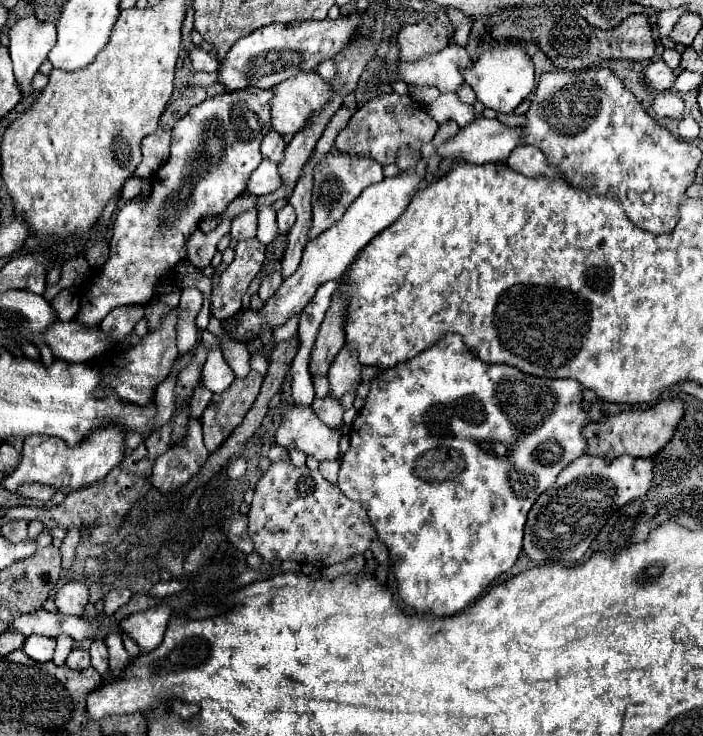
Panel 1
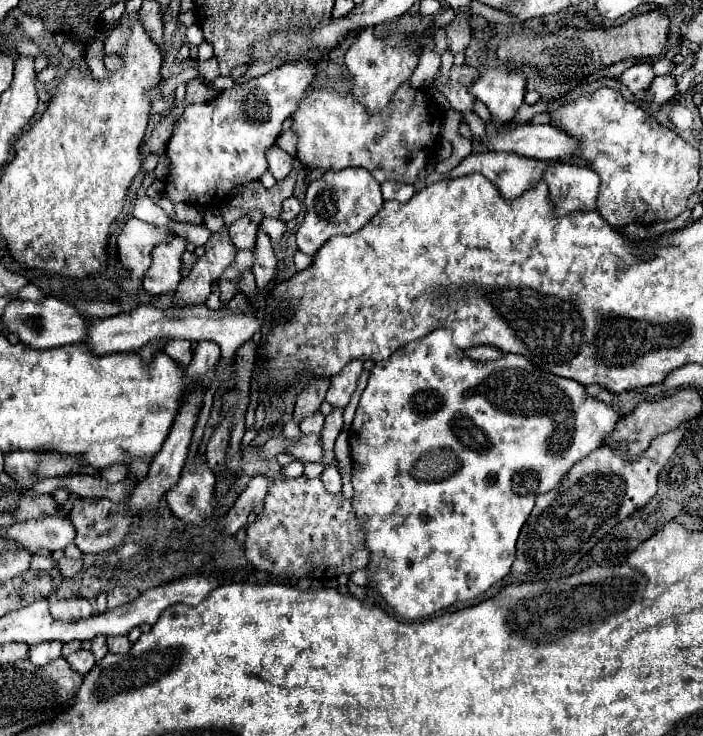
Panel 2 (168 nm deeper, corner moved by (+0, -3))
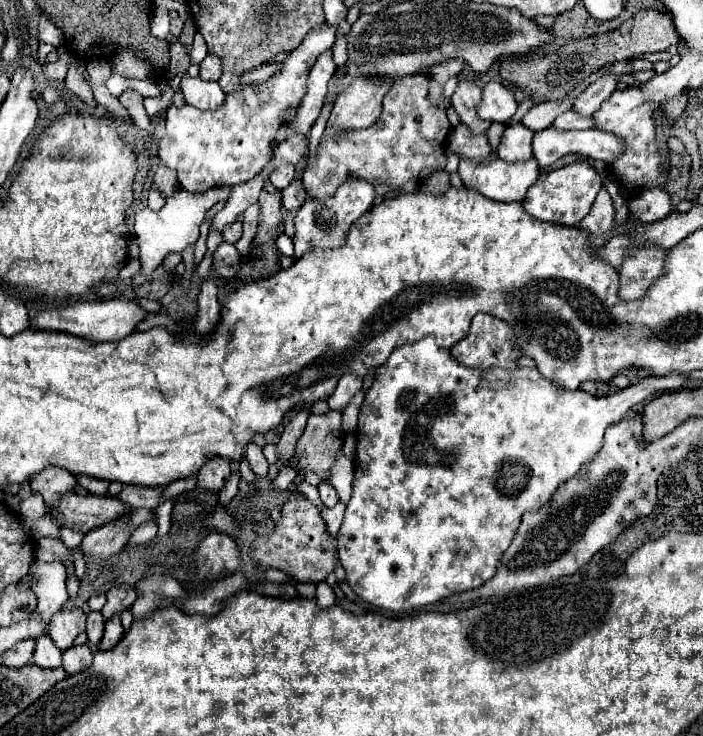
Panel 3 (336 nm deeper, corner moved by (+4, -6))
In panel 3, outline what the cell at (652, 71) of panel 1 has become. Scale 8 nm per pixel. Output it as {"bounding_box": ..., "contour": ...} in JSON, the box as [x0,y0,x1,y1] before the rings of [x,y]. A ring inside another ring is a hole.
{"bounding_box":[573,75,617,117],"contour":[[[607,75],[607,77],[601,77],[599,81],[595,81],[595,83],[591,83],[577,99],[575,99],[575,103],[573,103],[573,111],[577,111],[579,115],[585,115],[585,117],[589,117],[589,115],[593,115],[597,109],[599,109],[599,105],[605,101],[605,99],[609,99],[611,97],[611,93],[617,89],[617,77],[615,75]]]}

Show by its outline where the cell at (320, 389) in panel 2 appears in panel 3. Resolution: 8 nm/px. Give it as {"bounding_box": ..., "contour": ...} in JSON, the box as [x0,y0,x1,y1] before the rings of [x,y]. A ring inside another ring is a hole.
{"bounding_box":[277,411,309,463],"contour":[[[299,411],[293,415],[293,419],[289,421],[289,425],[285,427],[279,443],[277,443],[277,455],[279,455],[279,461],[277,463],[285,463],[293,457],[293,449],[295,449],[295,443],[299,439],[299,435],[303,433],[305,429],[305,423],[307,423],[307,417],[309,417],[309,411]]]}

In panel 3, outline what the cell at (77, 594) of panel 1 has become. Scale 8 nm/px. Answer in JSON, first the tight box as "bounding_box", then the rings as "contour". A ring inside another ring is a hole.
{"bounding_box":[47,609,85,651],"contour":[[[81,609],[55,613],[49,623],[49,629],[47,629],[53,643],[61,651],[67,651],[81,631],[85,631],[85,613]]]}

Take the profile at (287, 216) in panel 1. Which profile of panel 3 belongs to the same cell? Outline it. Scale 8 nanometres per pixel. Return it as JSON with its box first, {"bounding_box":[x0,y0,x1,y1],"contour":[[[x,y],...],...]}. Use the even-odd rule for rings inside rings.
{"bounding_box":[283,177,307,211],"contour":[[[297,177],[297,179],[293,179],[293,183],[289,187],[283,189],[283,207],[287,211],[293,211],[293,209],[299,209],[305,201],[307,201],[307,193],[301,183],[301,177]]]}

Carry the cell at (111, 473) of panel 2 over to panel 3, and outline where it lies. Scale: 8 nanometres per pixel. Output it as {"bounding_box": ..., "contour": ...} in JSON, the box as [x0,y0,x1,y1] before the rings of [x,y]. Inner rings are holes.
{"bounding_box":[77,477,109,495],"contour":[[[77,477],[79,485],[83,489],[87,489],[91,495],[107,495],[109,483],[107,481],[99,481],[99,479],[89,479],[89,477]]]}

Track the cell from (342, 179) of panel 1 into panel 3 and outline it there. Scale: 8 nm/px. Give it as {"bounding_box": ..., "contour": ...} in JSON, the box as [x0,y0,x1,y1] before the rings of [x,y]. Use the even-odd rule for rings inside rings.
{"bounding_box":[295,179,375,259],"contour":[[[351,179],[347,183],[343,183],[337,193],[325,201],[317,201],[317,199],[307,199],[301,209],[295,215],[295,259],[303,257],[305,253],[313,251],[313,249],[331,249],[331,247],[341,247],[347,239],[349,227],[351,223],[355,223],[371,205],[375,199],[375,191],[371,187],[371,183],[367,181],[357,181]]]}

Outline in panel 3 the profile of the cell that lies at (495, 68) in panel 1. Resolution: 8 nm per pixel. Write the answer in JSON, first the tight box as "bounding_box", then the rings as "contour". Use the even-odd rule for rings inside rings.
{"bounding_box":[479,81,517,123],"contour":[[[489,81],[483,87],[483,101],[479,107],[479,117],[495,123],[507,123],[517,111],[517,101],[511,89],[497,81]]]}

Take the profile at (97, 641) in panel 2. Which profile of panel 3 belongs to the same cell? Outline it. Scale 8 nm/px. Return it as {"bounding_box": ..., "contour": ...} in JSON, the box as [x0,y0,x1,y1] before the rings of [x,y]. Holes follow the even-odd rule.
{"bounding_box":[87,611,105,645],"contour":[[[89,611],[87,613],[87,637],[89,637],[89,643],[97,645],[103,637],[103,631],[105,631],[105,619],[99,611]]]}

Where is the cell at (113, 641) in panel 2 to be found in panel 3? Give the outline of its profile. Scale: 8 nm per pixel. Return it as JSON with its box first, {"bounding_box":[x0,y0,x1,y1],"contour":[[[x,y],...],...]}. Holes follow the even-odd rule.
{"bounding_box":[99,615,125,651],"contour":[[[113,615],[113,617],[105,623],[105,635],[103,635],[101,643],[99,643],[99,649],[107,651],[107,649],[115,647],[115,645],[119,643],[119,639],[123,637],[123,633],[125,633],[125,631],[123,631],[123,627],[121,627],[119,615]]]}

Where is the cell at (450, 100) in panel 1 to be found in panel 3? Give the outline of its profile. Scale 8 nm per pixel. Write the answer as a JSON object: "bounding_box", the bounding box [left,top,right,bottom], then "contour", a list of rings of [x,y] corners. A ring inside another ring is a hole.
{"bounding_box":[447,123,491,163],"contour":[[[463,123],[451,129],[447,137],[449,149],[459,155],[459,159],[471,159],[475,163],[485,161],[491,155],[491,145],[485,135],[473,135]]]}

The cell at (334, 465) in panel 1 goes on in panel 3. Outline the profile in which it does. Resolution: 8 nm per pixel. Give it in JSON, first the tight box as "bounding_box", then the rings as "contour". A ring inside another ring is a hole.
{"bounding_box":[319,483,339,507],"contour":[[[321,483],[319,485],[319,495],[321,495],[321,501],[323,501],[325,507],[333,507],[339,501],[335,487],[329,485],[329,483]]]}

